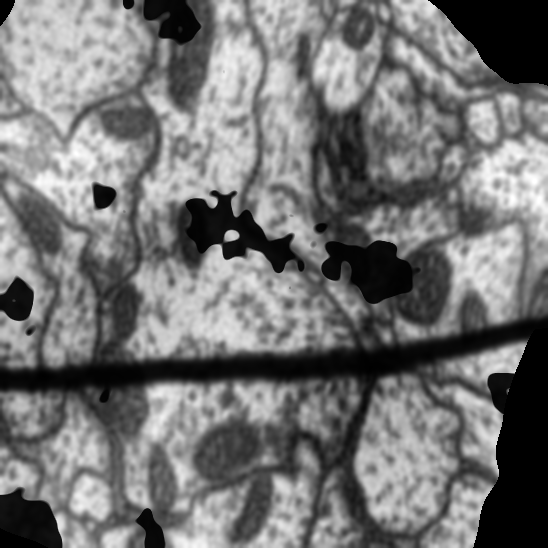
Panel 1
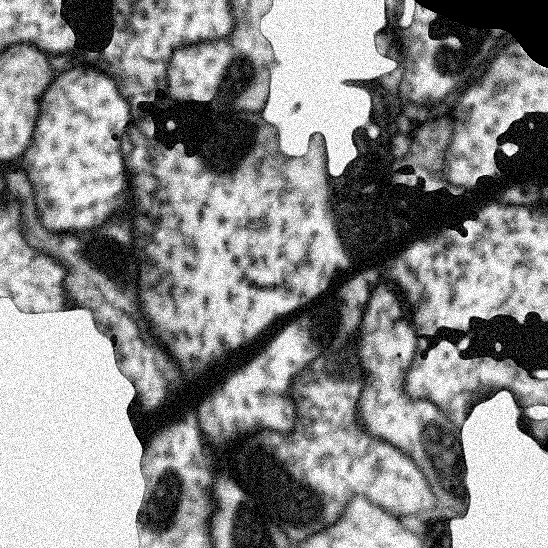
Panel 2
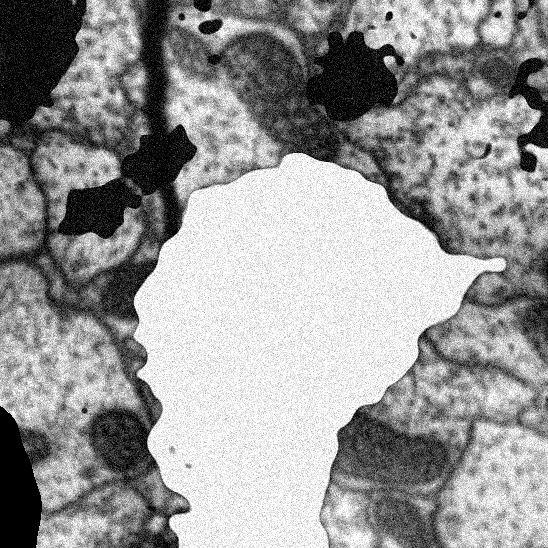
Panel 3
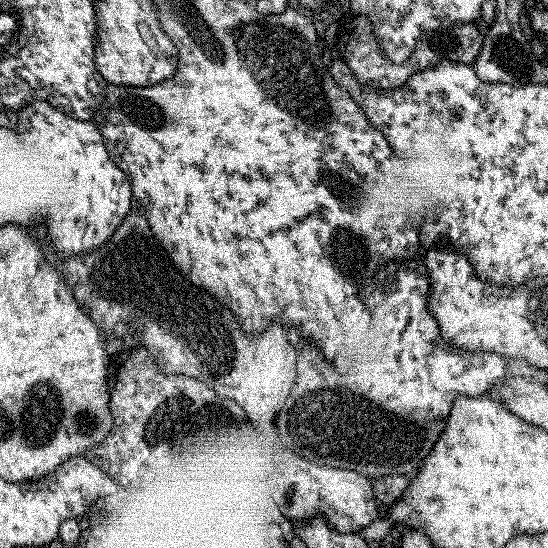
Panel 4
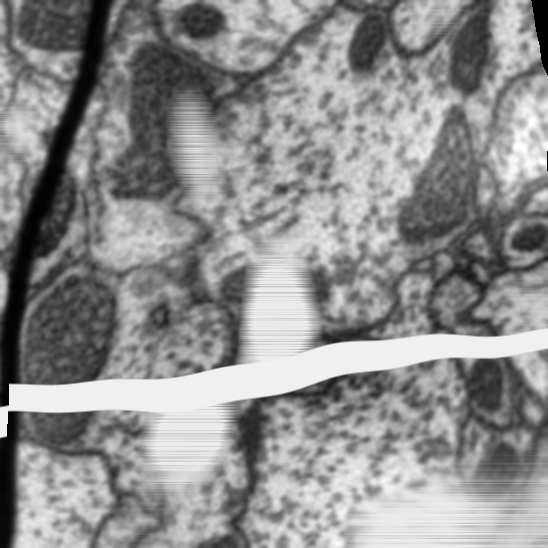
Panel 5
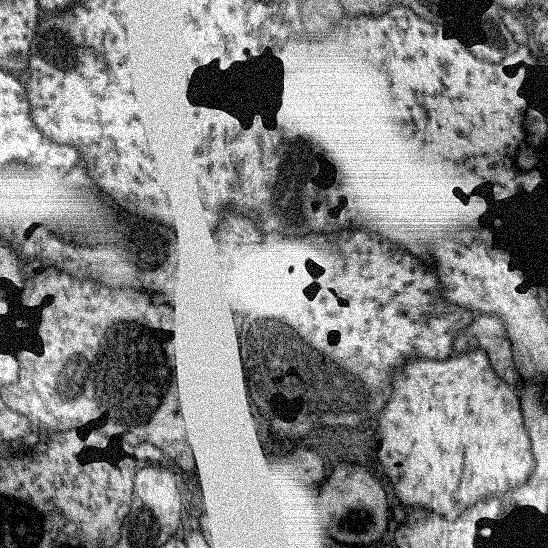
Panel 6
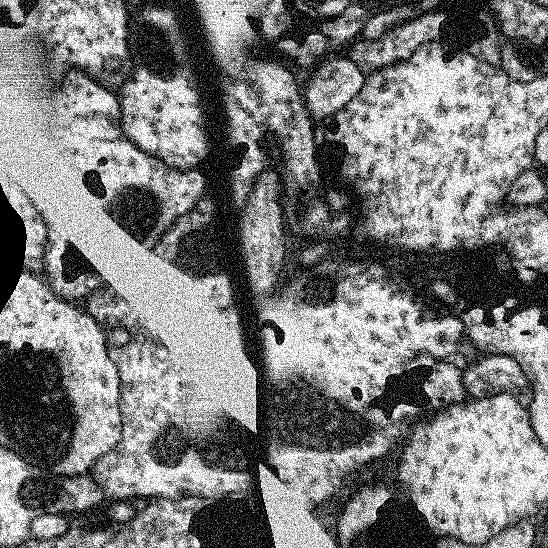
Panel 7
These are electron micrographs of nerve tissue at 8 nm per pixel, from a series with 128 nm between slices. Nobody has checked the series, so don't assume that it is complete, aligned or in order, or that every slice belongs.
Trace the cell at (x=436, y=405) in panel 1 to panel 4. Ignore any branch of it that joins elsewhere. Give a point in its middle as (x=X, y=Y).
(x=88, y=194)

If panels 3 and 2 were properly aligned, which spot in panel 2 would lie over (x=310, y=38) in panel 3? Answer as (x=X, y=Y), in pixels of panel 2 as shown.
(x=407, y=107)

